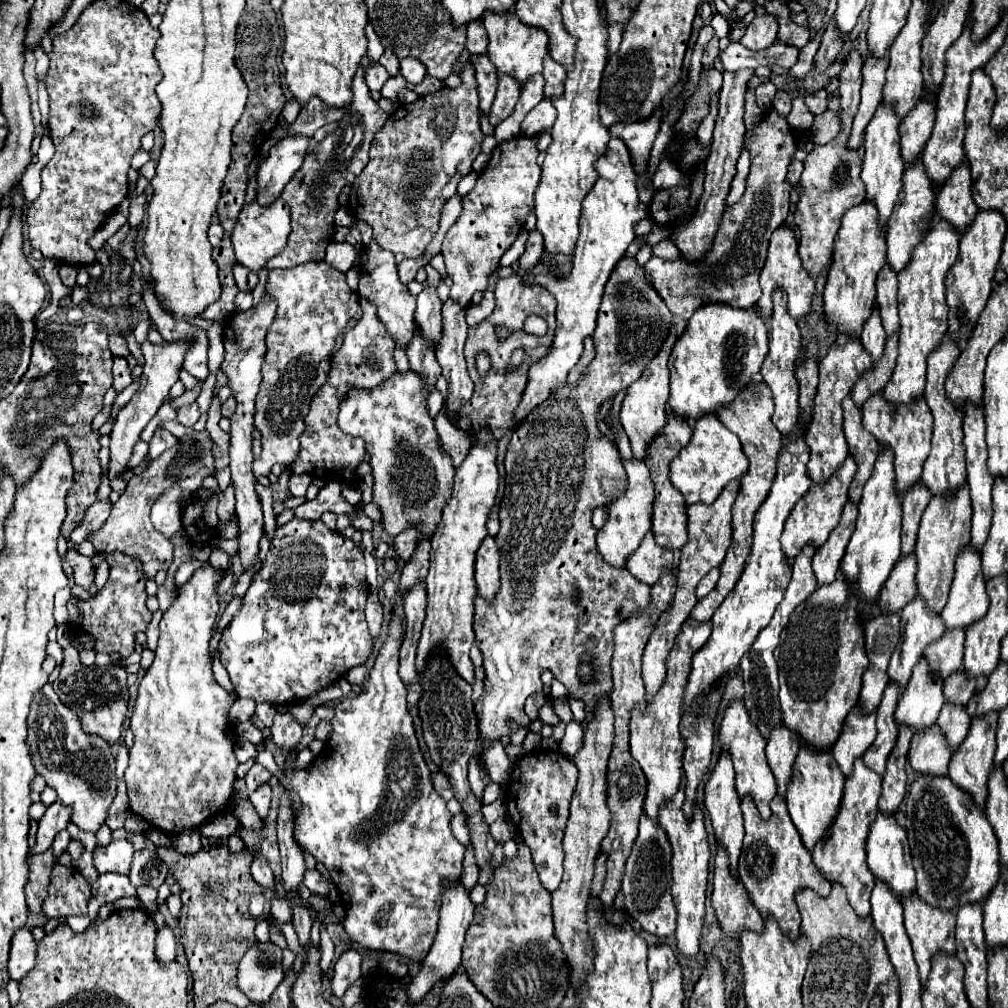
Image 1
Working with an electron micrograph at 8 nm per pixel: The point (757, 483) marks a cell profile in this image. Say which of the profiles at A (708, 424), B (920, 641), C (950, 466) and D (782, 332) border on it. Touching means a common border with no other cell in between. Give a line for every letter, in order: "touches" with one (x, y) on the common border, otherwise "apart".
A: touches (739, 440)
B: apart
C: apart
D: touches (774, 406)

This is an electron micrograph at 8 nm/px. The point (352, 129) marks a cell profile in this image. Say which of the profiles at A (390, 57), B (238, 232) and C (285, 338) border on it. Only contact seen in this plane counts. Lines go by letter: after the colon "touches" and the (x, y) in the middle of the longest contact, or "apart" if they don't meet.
A: apart
B: touches (289, 233)
C: touches (297, 265)

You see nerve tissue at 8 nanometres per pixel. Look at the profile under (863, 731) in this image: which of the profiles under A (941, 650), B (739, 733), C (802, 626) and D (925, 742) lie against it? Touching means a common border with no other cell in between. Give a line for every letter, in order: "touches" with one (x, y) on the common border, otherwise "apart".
A: apart
B: apart
C: touches (843, 723)
D: apart

